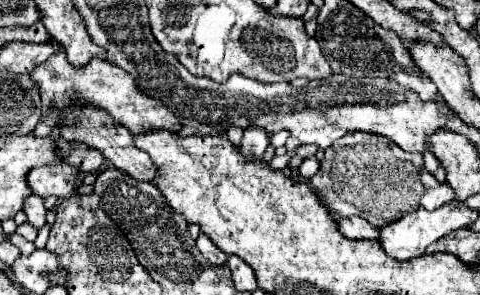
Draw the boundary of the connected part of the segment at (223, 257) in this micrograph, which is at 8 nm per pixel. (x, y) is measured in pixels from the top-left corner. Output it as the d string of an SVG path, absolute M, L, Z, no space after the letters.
M201 234L201 236L197 238L197 248L199 248L201 254L203 254L211 264L215 264L215 266L225 266L227 258L229 258L225 252L221 252L221 250L209 240L207 234Z

